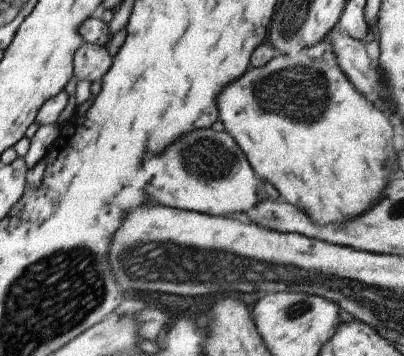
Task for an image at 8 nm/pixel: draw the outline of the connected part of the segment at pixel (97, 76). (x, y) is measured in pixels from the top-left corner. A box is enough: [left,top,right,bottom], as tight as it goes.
[74,42,114,83]

